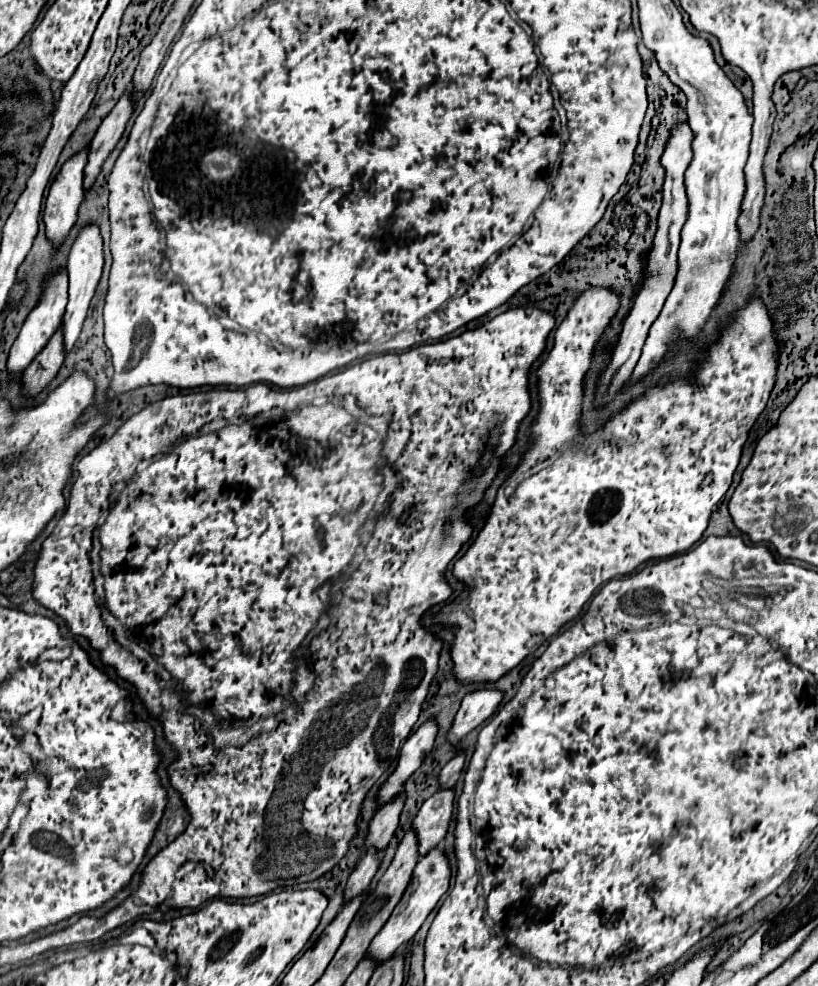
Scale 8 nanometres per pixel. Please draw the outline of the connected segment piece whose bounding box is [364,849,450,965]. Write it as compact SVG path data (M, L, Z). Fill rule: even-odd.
M432 849L426 857L422 857L414 869L414 875L400 899L400 903L396 905L396 909L392 911L390 919L386 921L386 925L376 933L376 937L372 939L368 951L366 951L366 959L374 959L376 965L384 963L386 959L390 959L400 945L408 943L416 931L420 929L420 925L424 923L424 919L428 917L428 913L436 907L438 899L448 891L448 885L450 885L450 867L448 867L448 861L444 857L444 853L440 849Z

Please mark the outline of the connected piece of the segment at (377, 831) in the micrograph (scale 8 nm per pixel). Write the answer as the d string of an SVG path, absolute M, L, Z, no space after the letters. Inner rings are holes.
M400 795L394 803L386 805L382 811L378 811L368 827L366 839L364 839L364 849L366 847L382 847L382 851L388 847L390 839L394 837L394 831L398 827L398 815L404 805L404 795Z

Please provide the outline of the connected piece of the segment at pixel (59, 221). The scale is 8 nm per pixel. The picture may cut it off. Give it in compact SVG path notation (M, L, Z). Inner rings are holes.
M88 147L80 149L72 155L56 175L50 185L46 209L44 209L44 223L46 223L46 237L52 239L54 245L60 245L72 225L76 223L78 207L84 199L82 187L82 167L86 167Z

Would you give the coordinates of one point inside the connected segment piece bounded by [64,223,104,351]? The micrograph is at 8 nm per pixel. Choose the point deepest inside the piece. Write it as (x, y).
(86, 259)

